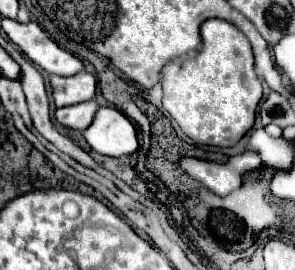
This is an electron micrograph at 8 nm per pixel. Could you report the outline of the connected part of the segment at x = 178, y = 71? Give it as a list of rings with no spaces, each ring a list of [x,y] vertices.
[[[205,20],[201,38],[203,48],[195,58],[163,66],[163,108],[195,144],[235,146],[251,130],[263,94],[253,66],[253,52],[245,34],[225,20]]]

